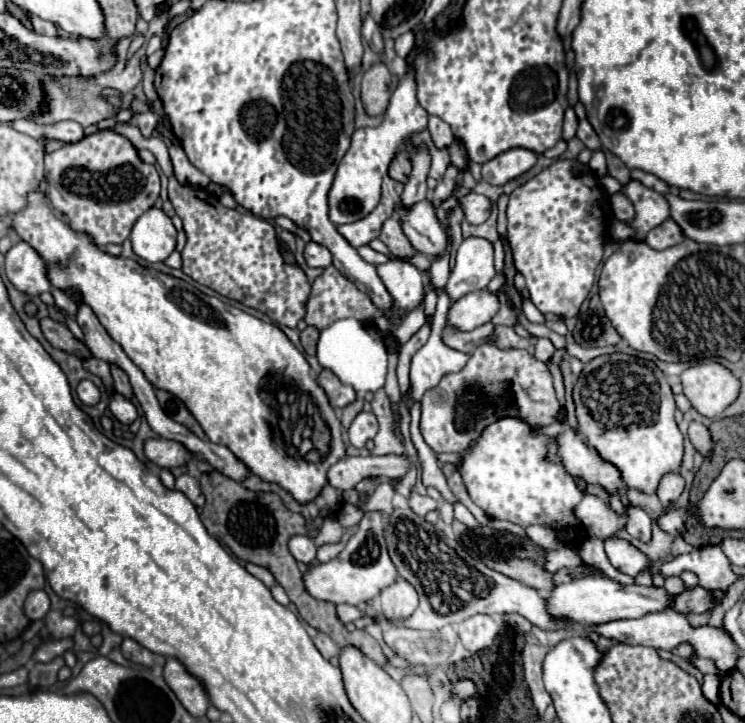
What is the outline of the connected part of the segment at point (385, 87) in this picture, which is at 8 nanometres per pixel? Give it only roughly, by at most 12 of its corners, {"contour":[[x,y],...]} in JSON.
{"contour":[[374,63],[362,77],[368,115],[380,115],[390,99],[390,71]]}

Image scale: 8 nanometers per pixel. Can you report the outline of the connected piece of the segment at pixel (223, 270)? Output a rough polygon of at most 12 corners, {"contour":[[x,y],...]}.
{"contour":[[152,151],[188,237],[182,271],[294,329],[312,285],[284,263],[272,224],[180,185]]}

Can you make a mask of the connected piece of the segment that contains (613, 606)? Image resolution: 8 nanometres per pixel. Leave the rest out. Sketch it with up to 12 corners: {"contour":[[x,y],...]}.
{"contour":[[608,577],[556,585],[552,619],[592,627],[668,609],[656,587]]}

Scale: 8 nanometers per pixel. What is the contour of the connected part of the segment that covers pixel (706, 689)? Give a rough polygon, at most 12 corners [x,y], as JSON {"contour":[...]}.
{"contour":[[704,675],[702,693],[712,703],[718,703],[718,685],[716,675]]}

